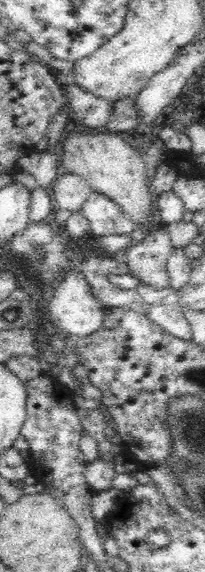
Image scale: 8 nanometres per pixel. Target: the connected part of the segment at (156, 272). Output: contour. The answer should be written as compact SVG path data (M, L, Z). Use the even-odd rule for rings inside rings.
M158 225L138 245L127 250L127 264L141 283L155 289L168 288L170 276L166 264L173 251L168 228Z

